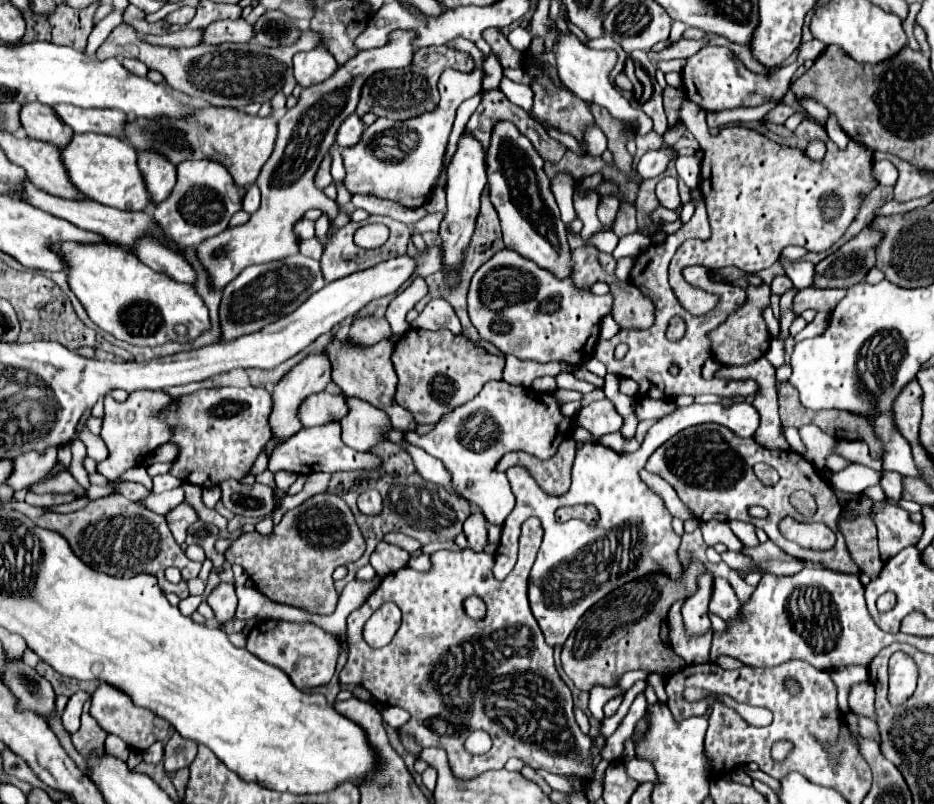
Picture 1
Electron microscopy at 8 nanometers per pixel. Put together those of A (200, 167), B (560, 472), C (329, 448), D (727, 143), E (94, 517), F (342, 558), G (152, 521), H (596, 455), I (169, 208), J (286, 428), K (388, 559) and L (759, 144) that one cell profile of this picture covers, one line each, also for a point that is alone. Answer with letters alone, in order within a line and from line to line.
A I
B
C
D L
E G
F
H
J
K

